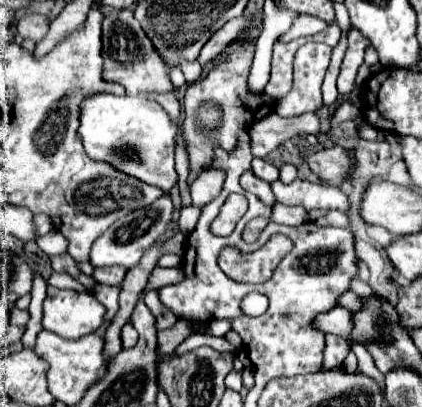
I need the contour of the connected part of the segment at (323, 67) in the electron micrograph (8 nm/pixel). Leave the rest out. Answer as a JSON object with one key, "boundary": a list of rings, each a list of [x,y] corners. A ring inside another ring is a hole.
{"boundary":[[[308,42],[300,46],[294,58],[294,88],[276,106],[275,112],[291,117],[312,112],[323,105],[321,86],[330,66],[332,48]]]}

